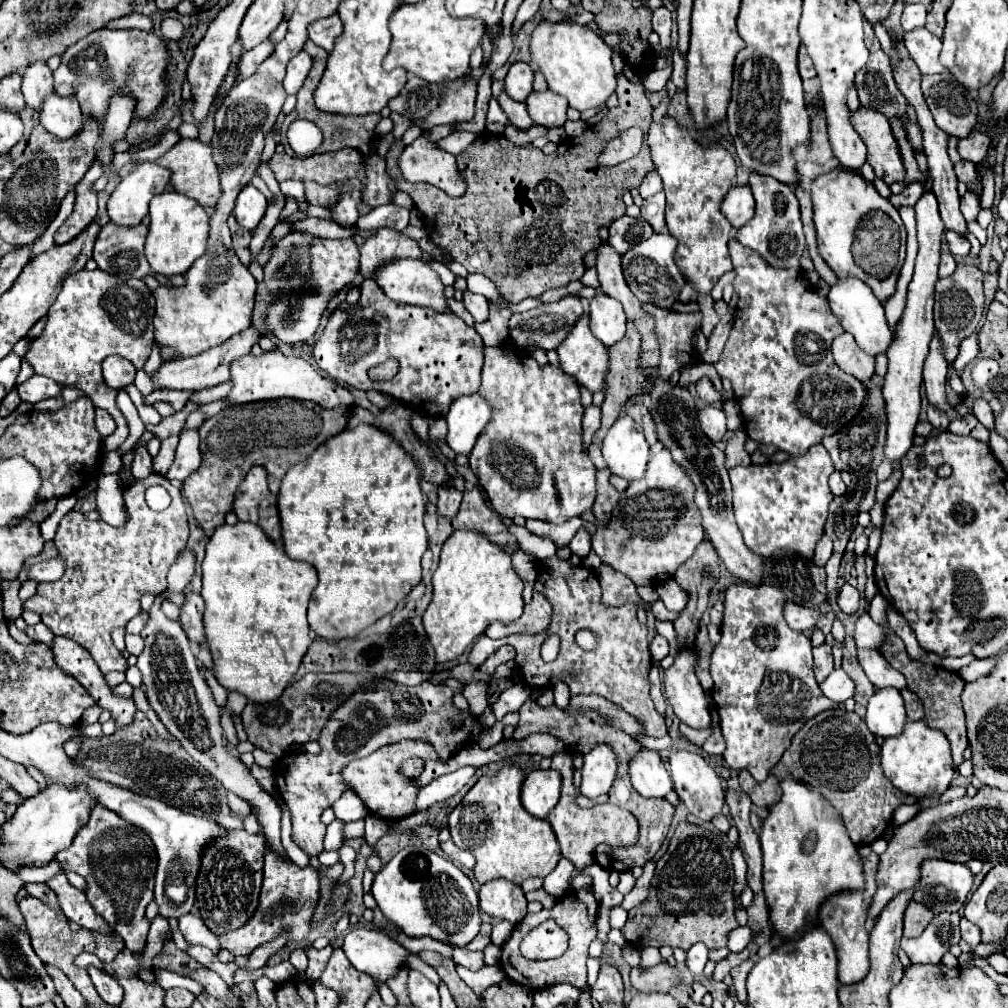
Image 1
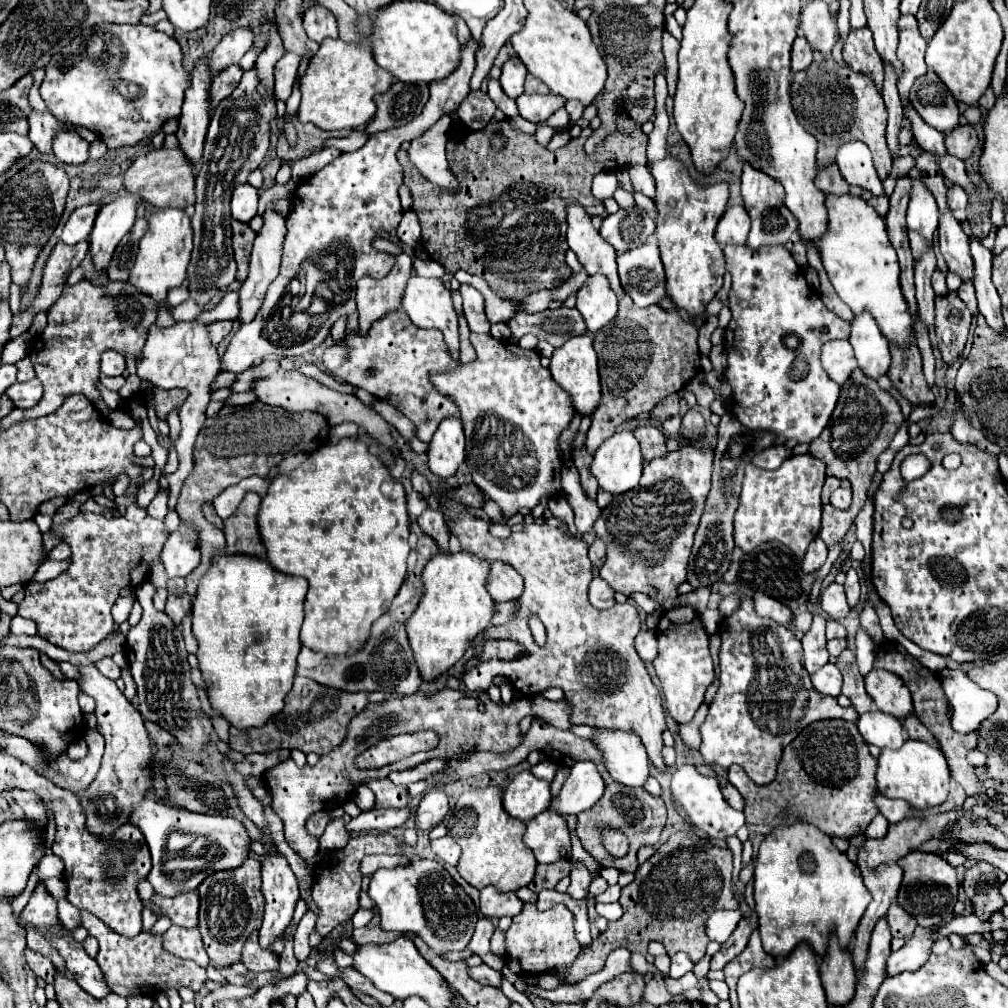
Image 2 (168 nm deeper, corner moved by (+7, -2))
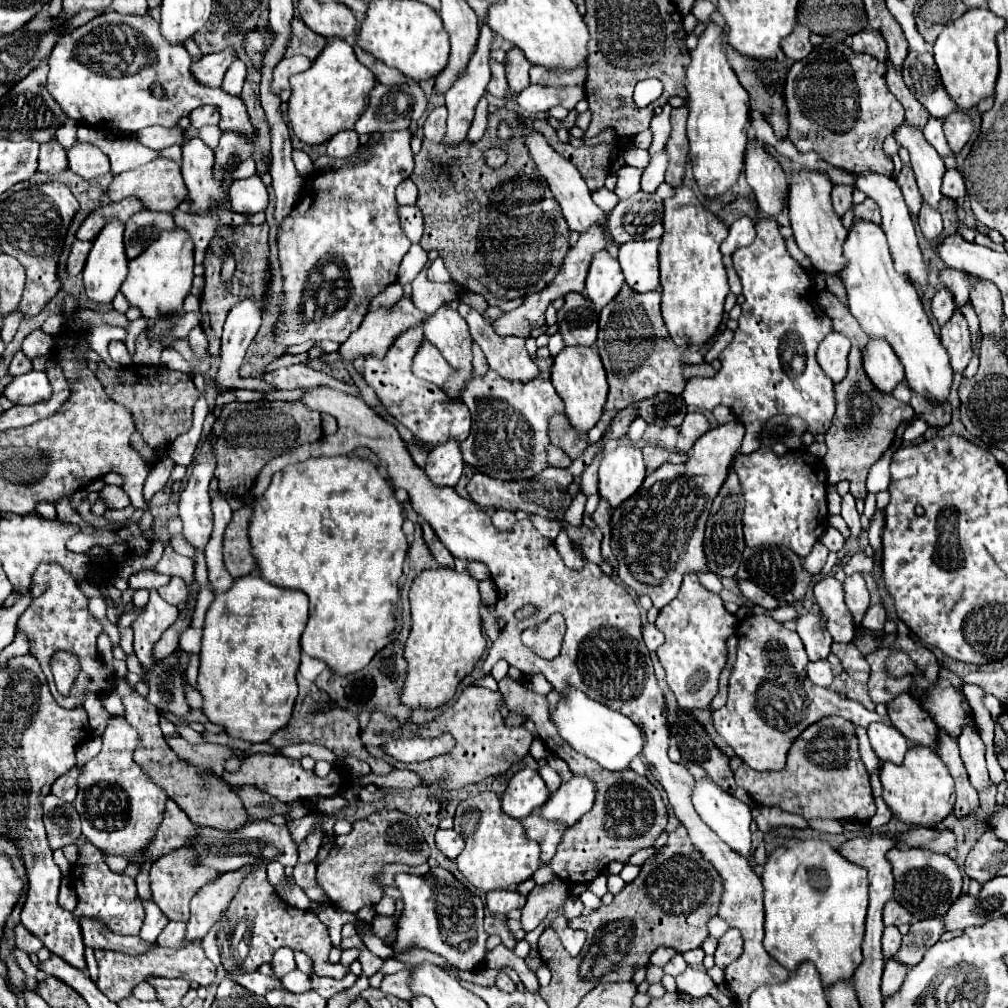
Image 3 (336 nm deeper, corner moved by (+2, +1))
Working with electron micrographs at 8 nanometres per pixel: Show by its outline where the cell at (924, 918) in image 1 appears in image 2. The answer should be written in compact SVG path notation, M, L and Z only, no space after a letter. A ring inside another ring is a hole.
M898 904L890 906L886 918L888 918L888 924L890 924L894 938L910 938L918 926L916 920Z

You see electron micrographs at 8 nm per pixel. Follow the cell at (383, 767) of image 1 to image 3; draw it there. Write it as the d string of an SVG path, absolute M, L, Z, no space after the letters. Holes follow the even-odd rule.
M445 733L435 739L425 739L425 737L413 737L413 739L401 739L401 741L389 739L385 743L385 751L399 761L413 763L413 761L427 761L437 755L445 755L449 749L453 749L453 745L455 745L455 739L449 733Z

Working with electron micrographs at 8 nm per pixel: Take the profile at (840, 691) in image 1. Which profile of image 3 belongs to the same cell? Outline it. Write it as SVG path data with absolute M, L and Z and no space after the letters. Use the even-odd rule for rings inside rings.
M821 659L821 661L813 661L807 665L807 675L813 683L817 683L819 687L829 687L831 681L835 679L833 673L831 673L831 665L827 659Z

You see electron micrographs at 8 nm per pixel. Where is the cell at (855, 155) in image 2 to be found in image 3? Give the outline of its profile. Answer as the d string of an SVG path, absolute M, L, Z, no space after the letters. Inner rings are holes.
M865 171L865 173L857 175L855 189L861 189L869 199L873 199L881 207L881 215L883 215L881 227L885 231L885 237L887 237L887 243L889 243L889 249L891 249L891 255L893 255L893 261L895 261L895 269L897 269L897 273L905 275L909 279L909 283L921 295L925 295L925 291L927 291L927 263L923 261L923 253L921 253L919 243L917 243L915 227L913 227L913 221L909 217L909 209L903 201L899 185L889 177Z

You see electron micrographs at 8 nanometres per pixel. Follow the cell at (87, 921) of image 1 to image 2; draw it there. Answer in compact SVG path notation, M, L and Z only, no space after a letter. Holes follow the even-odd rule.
M80 910L80 922L82 922L82 928L86 928L100 944L100 952L96 956L96 962L98 966L102 968L104 976L106 976L106 982L110 986L110 990L118 996L132 996L132 994L158 994L158 992L164 992L164 990L172 990L172 982L174 978L182 978L184 984L196 984L200 982L198 976L200 970L204 972L204 980L208 978L206 976L206 970L202 966L198 966L196 962L192 960L182 960L182 958L176 958L172 954L168 954L162 946L162 934L148 934L148 932L140 932L138 936L134 938L126 938L122 934L116 934L112 932L102 920L98 920L94 914L86 912L86 910Z

